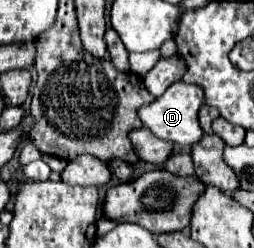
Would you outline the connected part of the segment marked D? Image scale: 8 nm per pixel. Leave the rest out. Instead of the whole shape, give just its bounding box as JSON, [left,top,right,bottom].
[138,82,204,146]

